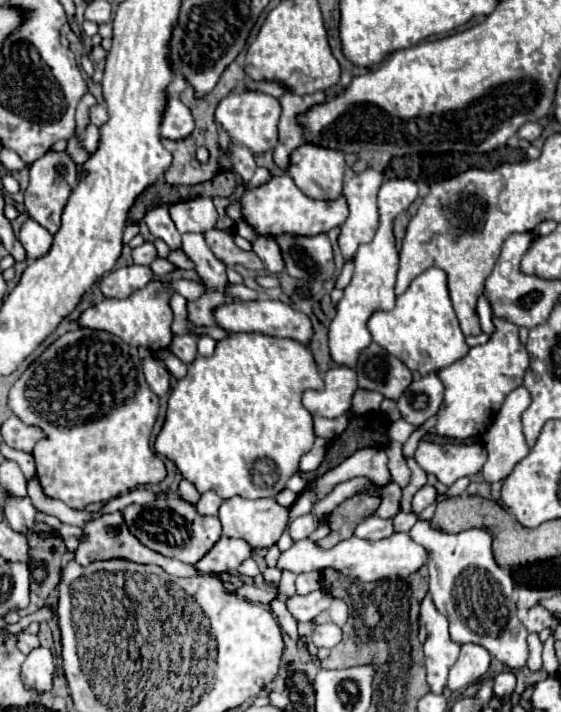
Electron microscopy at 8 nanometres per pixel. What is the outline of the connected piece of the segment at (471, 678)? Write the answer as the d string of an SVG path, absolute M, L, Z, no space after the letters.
M462 644L460 656L454 664L454 670L448 678L448 686L452 692L478 682L490 666L490 654L486 648L478 644Z

